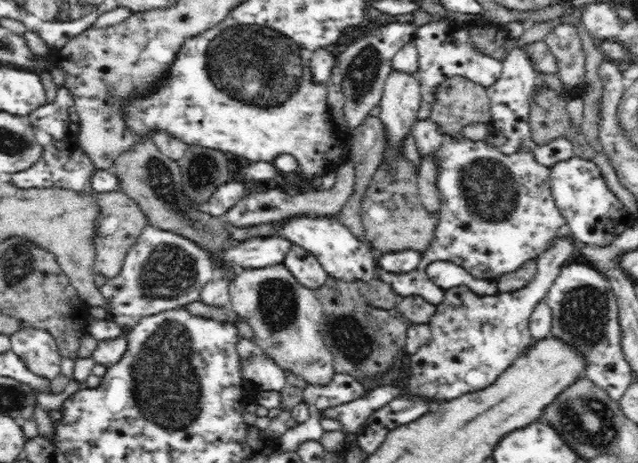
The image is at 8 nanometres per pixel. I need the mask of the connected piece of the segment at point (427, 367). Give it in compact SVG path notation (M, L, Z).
M559 235L556 242L545 250L536 261L537 271L529 285L520 290L512 292L498 292L495 295L477 295L467 286L457 286L445 289L445 298L436 305L436 312L429 320L429 327L432 338L428 345L425 345L410 357L411 379L409 379L409 393L421 395L419 399L431 403L431 401L449 402L459 396L467 395L477 390L485 389L505 371L511 367L517 357L523 357L525 351L530 350L535 339L531 335L528 323L534 307L543 302L544 298L555 281L559 270L570 262L570 257L575 255L577 249L573 249L573 237L570 235Z

